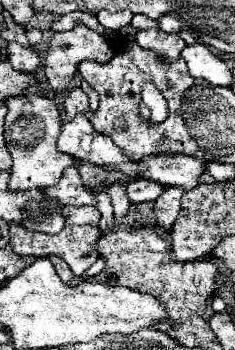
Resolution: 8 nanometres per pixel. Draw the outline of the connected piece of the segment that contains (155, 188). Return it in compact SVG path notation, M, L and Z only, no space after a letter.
M139 179L127 185L127 197L132 203L155 201L165 190L163 185L147 179Z

